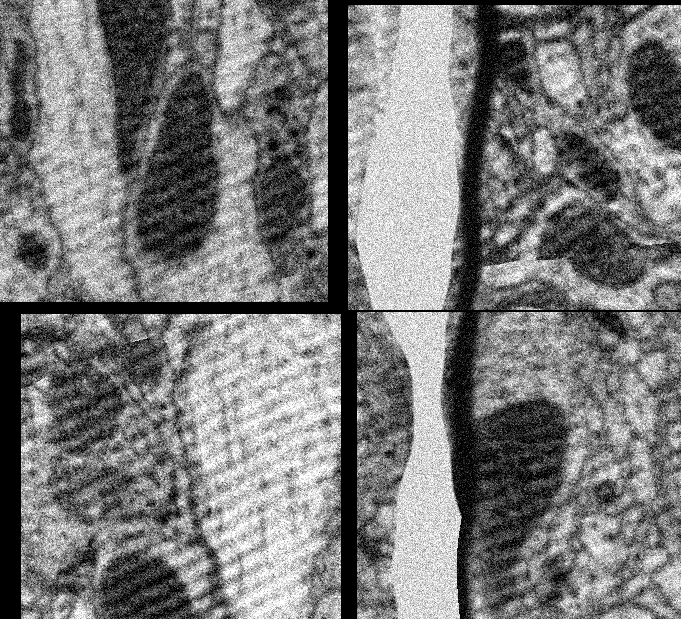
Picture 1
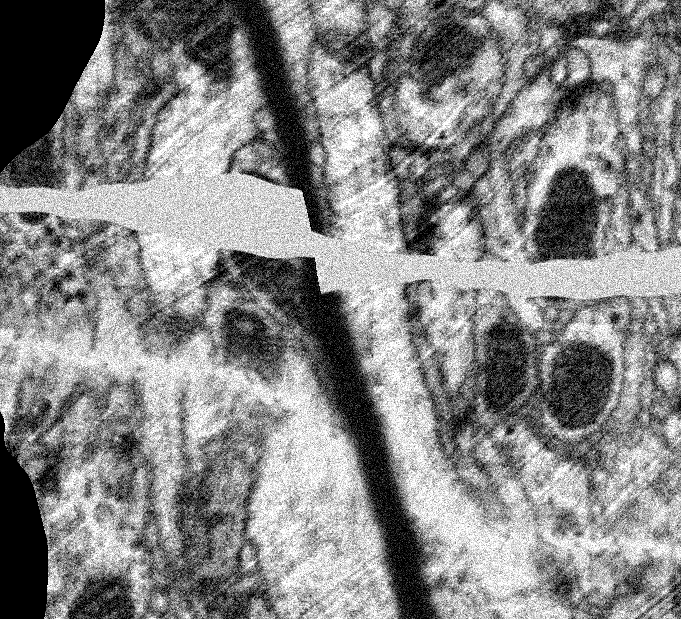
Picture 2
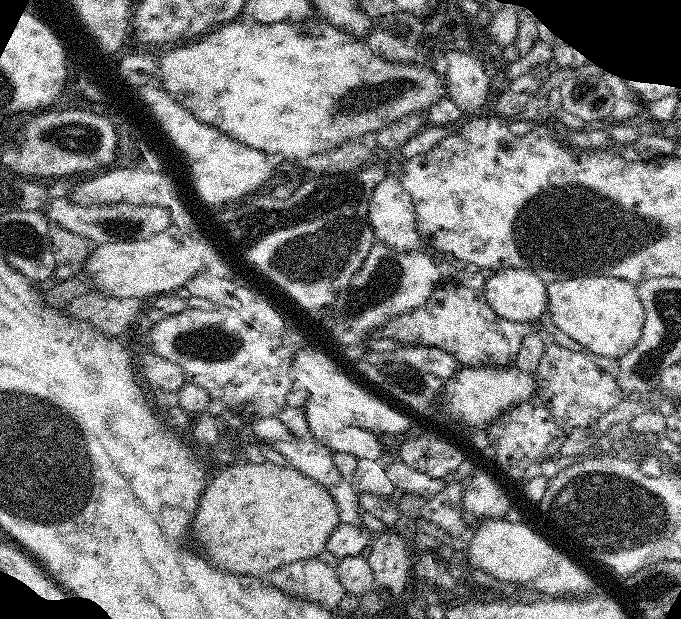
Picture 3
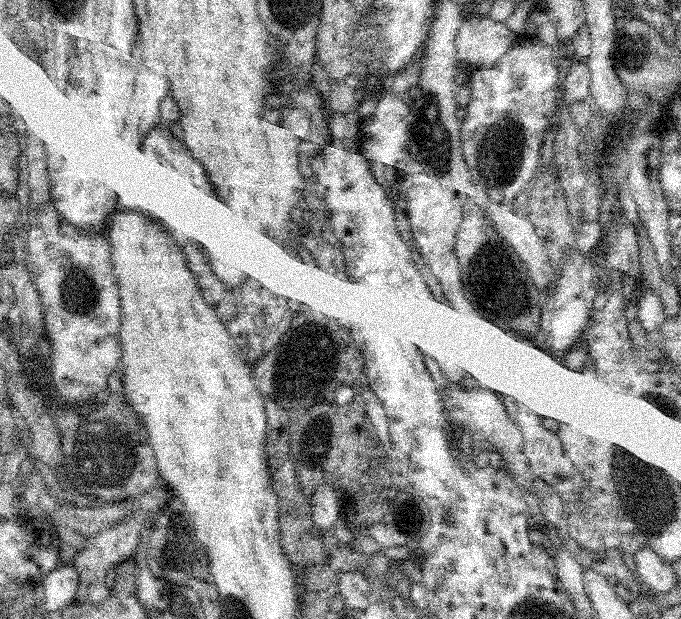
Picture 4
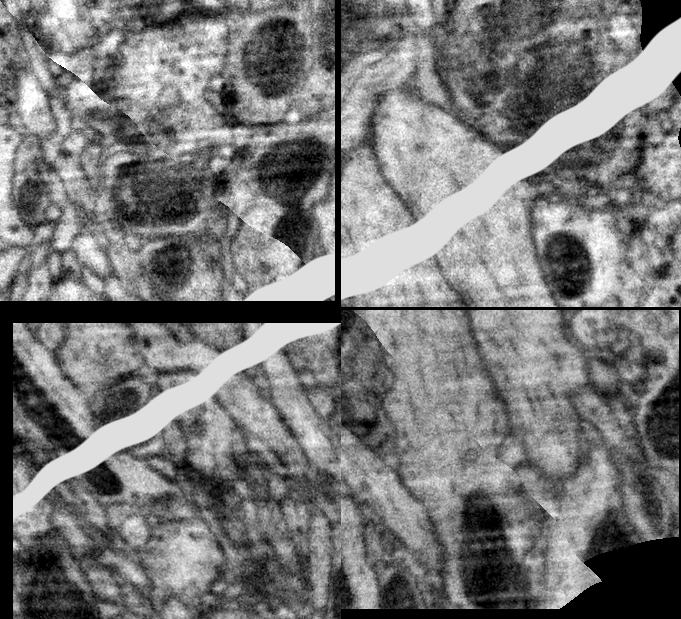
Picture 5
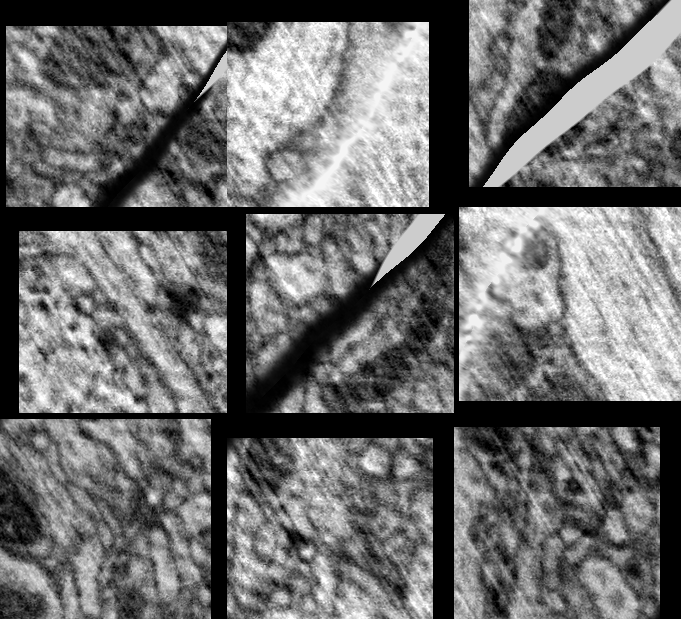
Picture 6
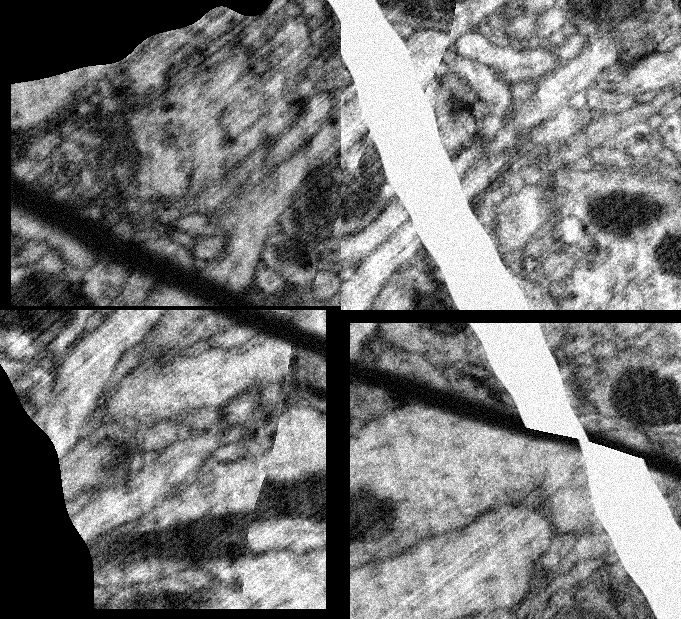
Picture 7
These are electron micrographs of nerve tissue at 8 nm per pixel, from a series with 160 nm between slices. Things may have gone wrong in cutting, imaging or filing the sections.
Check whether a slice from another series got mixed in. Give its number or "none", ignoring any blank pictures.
3

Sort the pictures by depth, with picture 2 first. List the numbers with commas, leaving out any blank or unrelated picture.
2, 4, 6, 5, 7, 1

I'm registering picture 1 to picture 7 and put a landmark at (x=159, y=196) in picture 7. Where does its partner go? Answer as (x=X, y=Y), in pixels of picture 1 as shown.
(x=610, y=75)

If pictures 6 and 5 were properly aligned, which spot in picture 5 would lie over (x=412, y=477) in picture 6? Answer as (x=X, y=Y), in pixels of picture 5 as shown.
(x=151, y=92)

